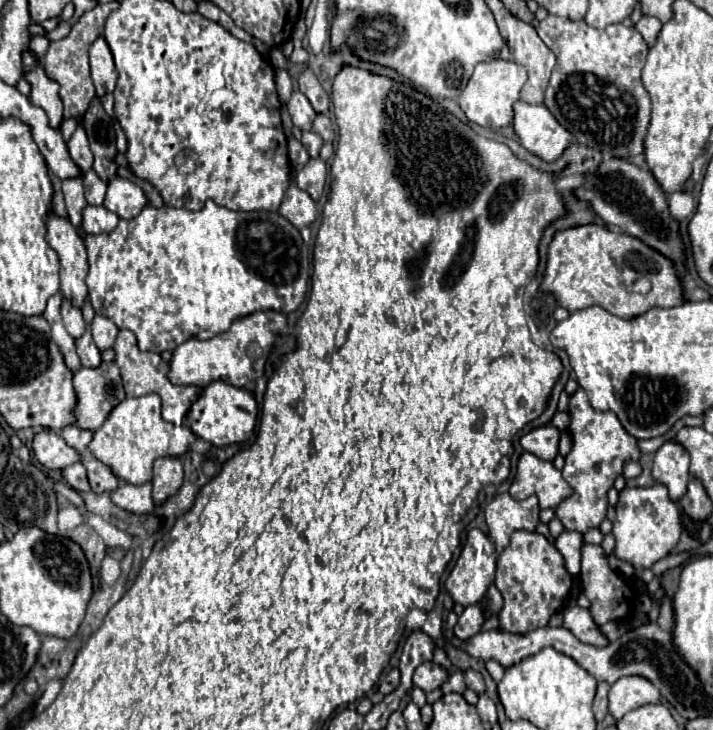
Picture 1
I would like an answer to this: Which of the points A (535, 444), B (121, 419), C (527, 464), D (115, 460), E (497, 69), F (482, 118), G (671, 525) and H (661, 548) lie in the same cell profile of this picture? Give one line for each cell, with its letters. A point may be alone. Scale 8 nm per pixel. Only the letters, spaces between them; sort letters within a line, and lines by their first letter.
A
B D
C
E F
G H

